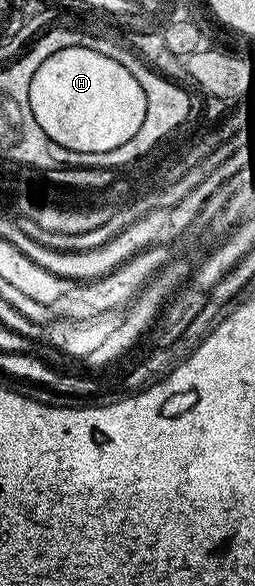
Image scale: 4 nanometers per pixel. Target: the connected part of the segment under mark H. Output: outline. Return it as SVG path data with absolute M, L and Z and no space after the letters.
M62 49L50 55L34 73L34 83L30 83L26 99L32 109L36 109L40 125L44 125L56 141L64 141L64 145L72 145L72 149L112 149L112 145L120 145L120 141L132 133L141 107L140 97L136 79L121 63L104 54L96 57L96 53L84 53L84 49Z

